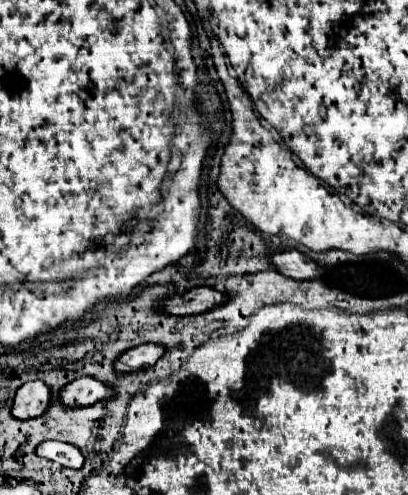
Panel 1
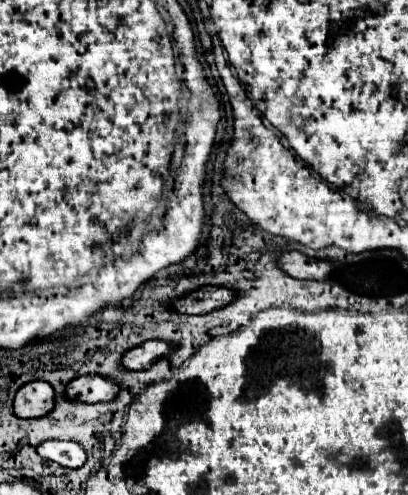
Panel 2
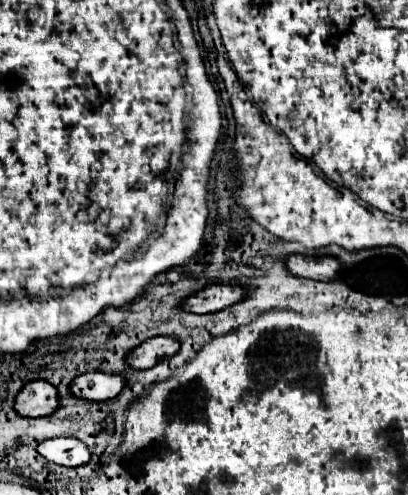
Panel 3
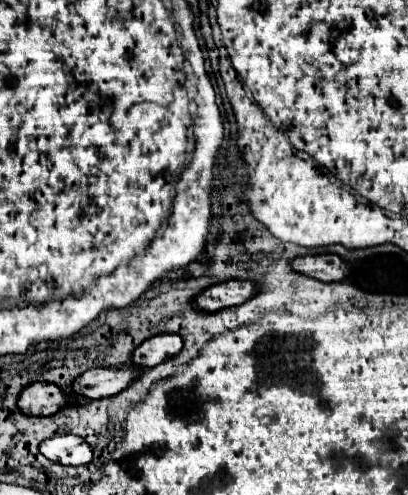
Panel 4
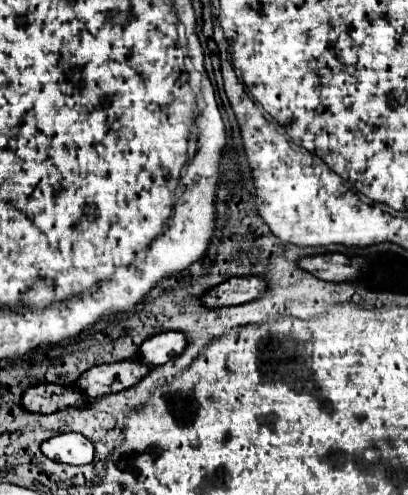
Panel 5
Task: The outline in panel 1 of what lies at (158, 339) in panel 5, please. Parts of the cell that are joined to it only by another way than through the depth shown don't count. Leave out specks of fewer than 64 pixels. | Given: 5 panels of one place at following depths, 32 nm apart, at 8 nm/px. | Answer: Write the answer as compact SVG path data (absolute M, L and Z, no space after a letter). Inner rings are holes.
M140 344L120 354L114 364L114 370L122 374L140 372L154 366L162 354L164 354L164 348L158 344Z

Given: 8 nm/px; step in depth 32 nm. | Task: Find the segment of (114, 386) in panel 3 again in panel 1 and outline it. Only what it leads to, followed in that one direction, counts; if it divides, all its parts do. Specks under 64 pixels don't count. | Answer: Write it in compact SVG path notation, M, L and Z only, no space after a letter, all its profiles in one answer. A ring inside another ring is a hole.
M84 376L84 378L78 378L62 388L60 402L66 410L70 410L70 408L92 406L98 400L104 400L108 396L112 396L112 390L106 384L92 380L90 376Z

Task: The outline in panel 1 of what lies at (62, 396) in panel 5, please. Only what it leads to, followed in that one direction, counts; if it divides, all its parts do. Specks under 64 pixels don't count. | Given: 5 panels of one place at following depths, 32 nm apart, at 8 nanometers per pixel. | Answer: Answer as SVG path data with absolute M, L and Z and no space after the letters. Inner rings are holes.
M28 382L22 384L16 392L12 416L18 420L30 420L48 410L50 404L50 388L44 382Z

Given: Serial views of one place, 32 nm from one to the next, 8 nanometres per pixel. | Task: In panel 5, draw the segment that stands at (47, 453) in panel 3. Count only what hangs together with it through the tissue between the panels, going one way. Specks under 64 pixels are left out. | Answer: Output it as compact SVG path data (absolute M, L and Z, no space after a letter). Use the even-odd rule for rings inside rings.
M66 432L58 434L40 446L42 454L48 456L54 462L64 462L64 464L90 464L94 458L94 448L92 442L76 432Z

